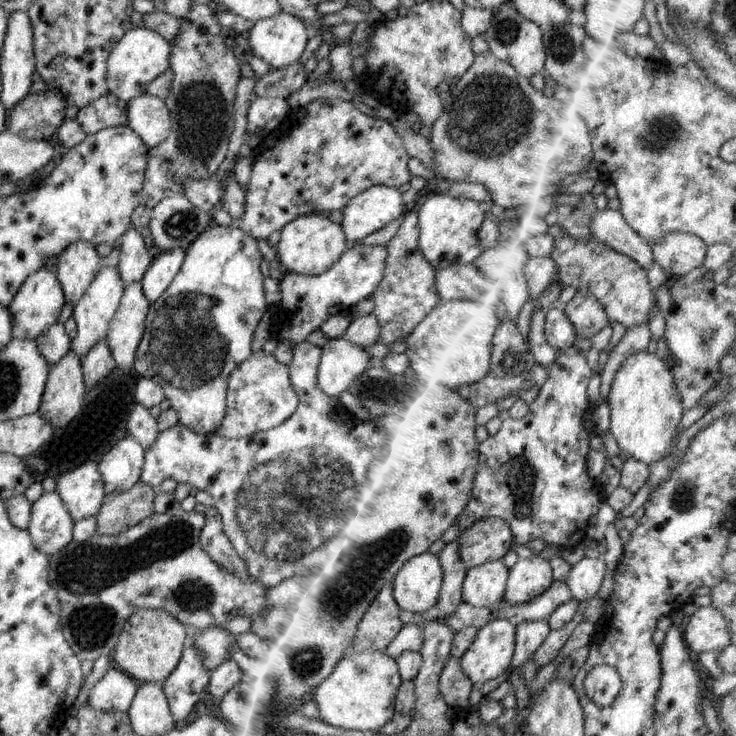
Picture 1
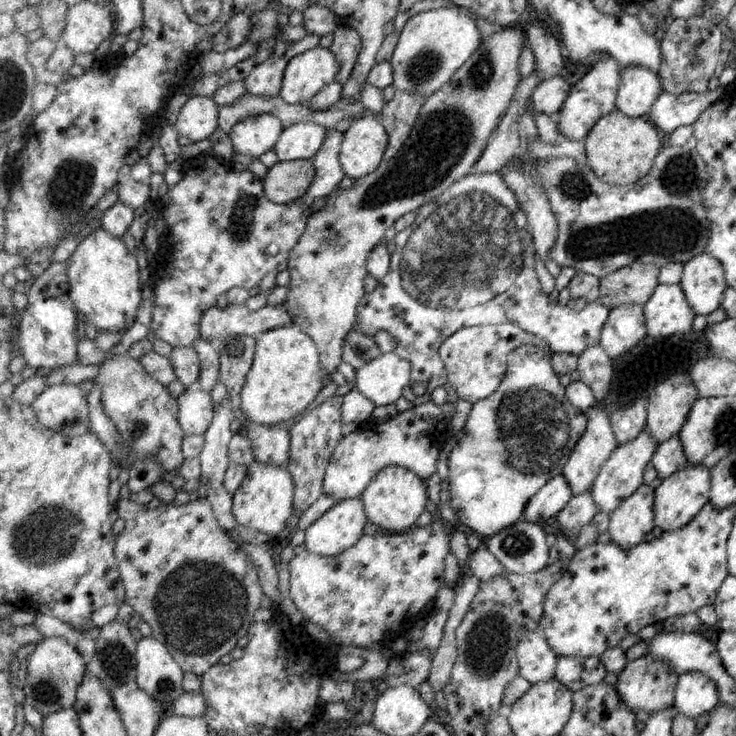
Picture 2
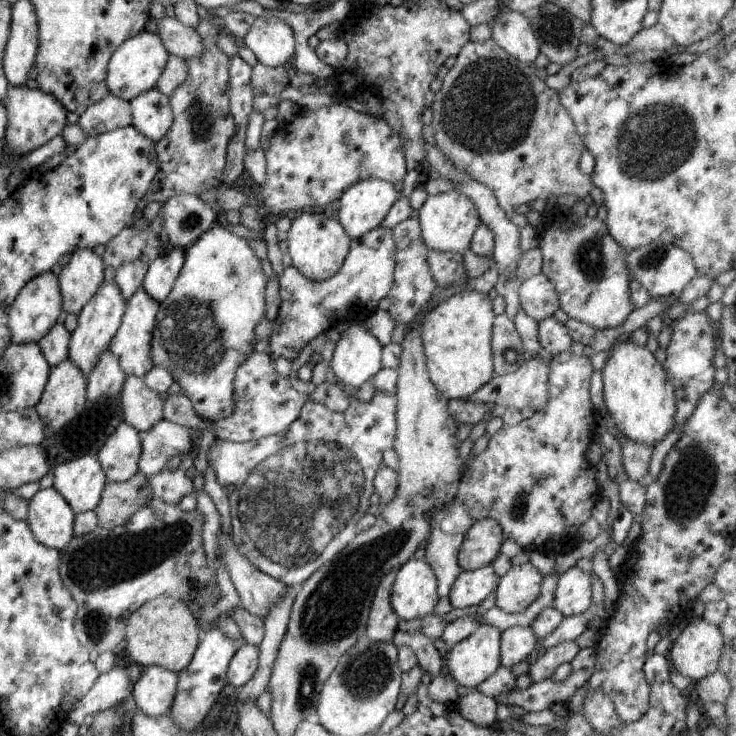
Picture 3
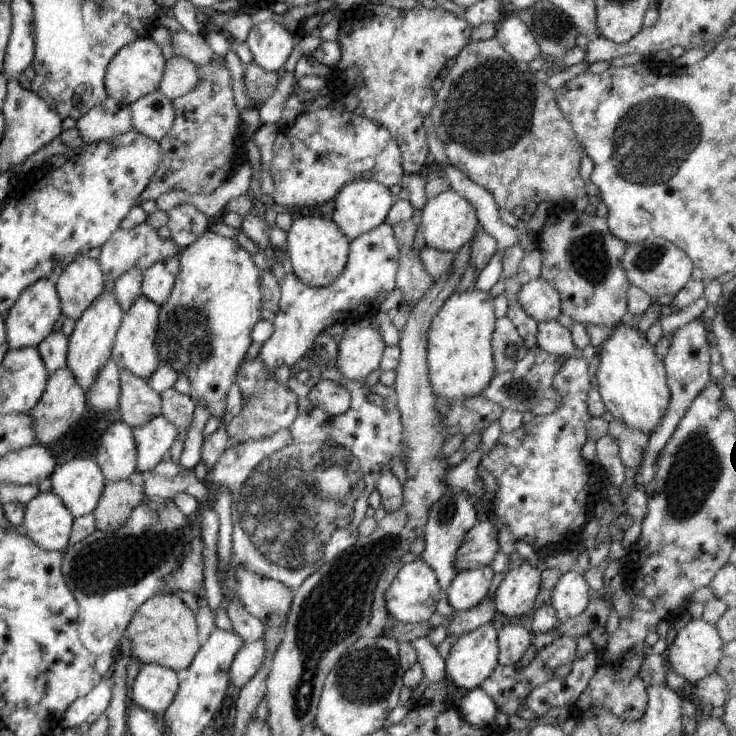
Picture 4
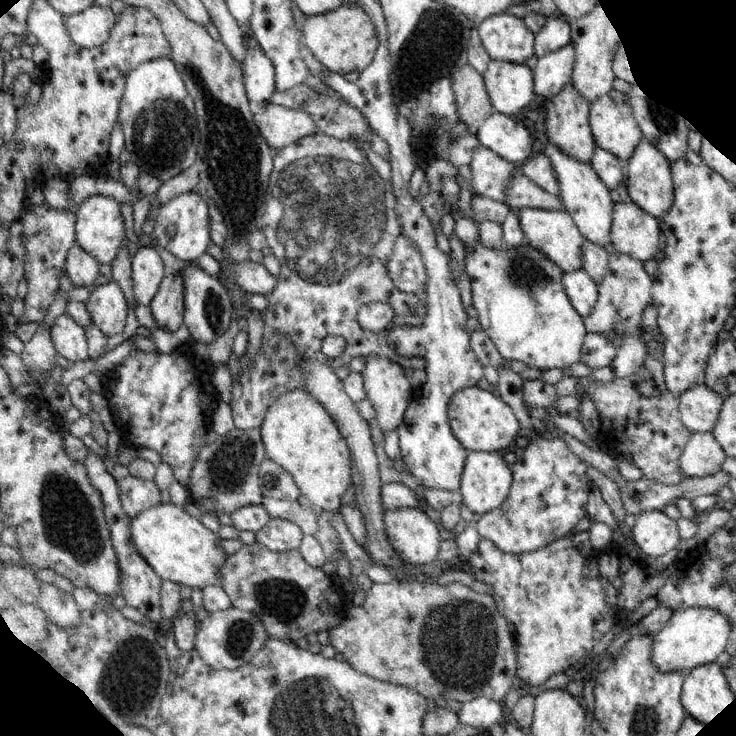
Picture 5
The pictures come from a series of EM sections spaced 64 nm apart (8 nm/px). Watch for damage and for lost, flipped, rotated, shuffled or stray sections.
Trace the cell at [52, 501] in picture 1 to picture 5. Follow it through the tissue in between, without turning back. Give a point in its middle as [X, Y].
[504, 36]

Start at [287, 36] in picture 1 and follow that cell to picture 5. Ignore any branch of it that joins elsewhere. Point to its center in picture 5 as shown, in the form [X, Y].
[655, 534]

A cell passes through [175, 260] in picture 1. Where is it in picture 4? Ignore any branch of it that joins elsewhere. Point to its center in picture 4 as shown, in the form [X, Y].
[158, 279]

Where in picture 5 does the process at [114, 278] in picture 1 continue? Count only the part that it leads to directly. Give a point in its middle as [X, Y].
[584, 195]

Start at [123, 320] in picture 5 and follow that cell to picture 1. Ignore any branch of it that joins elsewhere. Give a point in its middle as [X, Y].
[527, 579]

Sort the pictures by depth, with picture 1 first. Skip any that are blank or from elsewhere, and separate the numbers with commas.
1, 2, 3, 4, 5

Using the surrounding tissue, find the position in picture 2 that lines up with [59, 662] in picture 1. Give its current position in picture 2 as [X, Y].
[717, 151]

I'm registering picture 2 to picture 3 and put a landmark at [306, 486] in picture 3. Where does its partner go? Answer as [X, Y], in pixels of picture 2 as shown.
[456, 267]

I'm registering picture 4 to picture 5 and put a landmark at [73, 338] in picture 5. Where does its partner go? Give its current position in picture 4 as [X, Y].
[563, 598]

